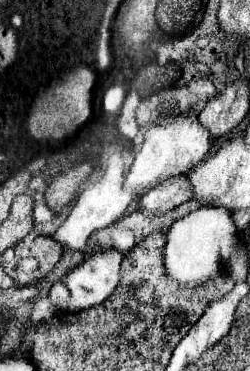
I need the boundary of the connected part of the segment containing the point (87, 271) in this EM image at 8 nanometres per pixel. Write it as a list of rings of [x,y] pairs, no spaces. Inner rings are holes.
[[[104,249],[72,269],[62,279],[70,297],[60,305],[60,309],[76,313],[104,303],[120,281],[122,257],[124,255],[116,249]]]

